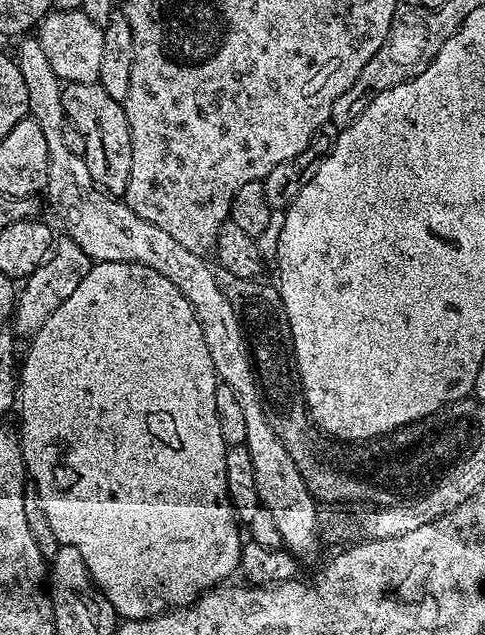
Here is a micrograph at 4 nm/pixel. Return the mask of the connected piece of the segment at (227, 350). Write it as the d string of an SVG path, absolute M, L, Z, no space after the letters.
M26 36L19 42L21 44L18 52L16 51L16 59L22 78L26 80L30 116L42 124L50 152L46 195L48 194L53 212L68 229L65 230L67 237L73 238L93 263L137 262L146 268L154 268L159 274L166 276L166 280L170 280L170 284L174 284L174 288L178 288L182 296L186 296L200 325L202 341L208 349L209 363L216 369L217 379L234 388L234 396L238 396L238 404L245 414L244 447L250 452L250 460L254 460L254 484L258 487L260 505L272 517L276 534L284 541L281 542L283 549L297 560L314 557L318 503L306 488L294 460L290 460L290 452L286 452L282 440L278 440L278 432L270 428L266 412L262 412L260 389L256 383L256 372L252 368L248 340L244 337L244 329L240 326L234 308L230 308L228 295L222 292L222 288L218 288L216 270L208 267L201 255L190 252L186 244L178 244L178 240L174 240L170 232L158 228L158 224L150 224L150 220L142 220L142 216L131 210L127 202L107 194L97 186L84 155L70 152L70 148L66 148L62 141L62 128L68 124L67 110L62 104L63 85L51 67L39 39Z

